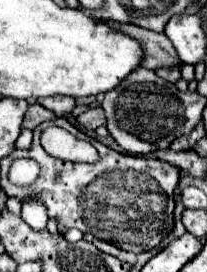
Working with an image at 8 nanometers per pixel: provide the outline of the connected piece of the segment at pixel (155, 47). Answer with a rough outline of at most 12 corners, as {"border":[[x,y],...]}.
{"border":[[111,23],[143,45],[143,67],[183,67],[165,33]]}

